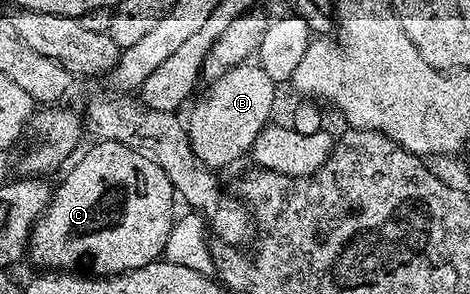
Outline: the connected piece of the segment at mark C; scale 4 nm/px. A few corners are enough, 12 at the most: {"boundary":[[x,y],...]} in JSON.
{"boundary":[[96,141],[27,241],[47,272],[118,276],[162,252],[177,195]]}

